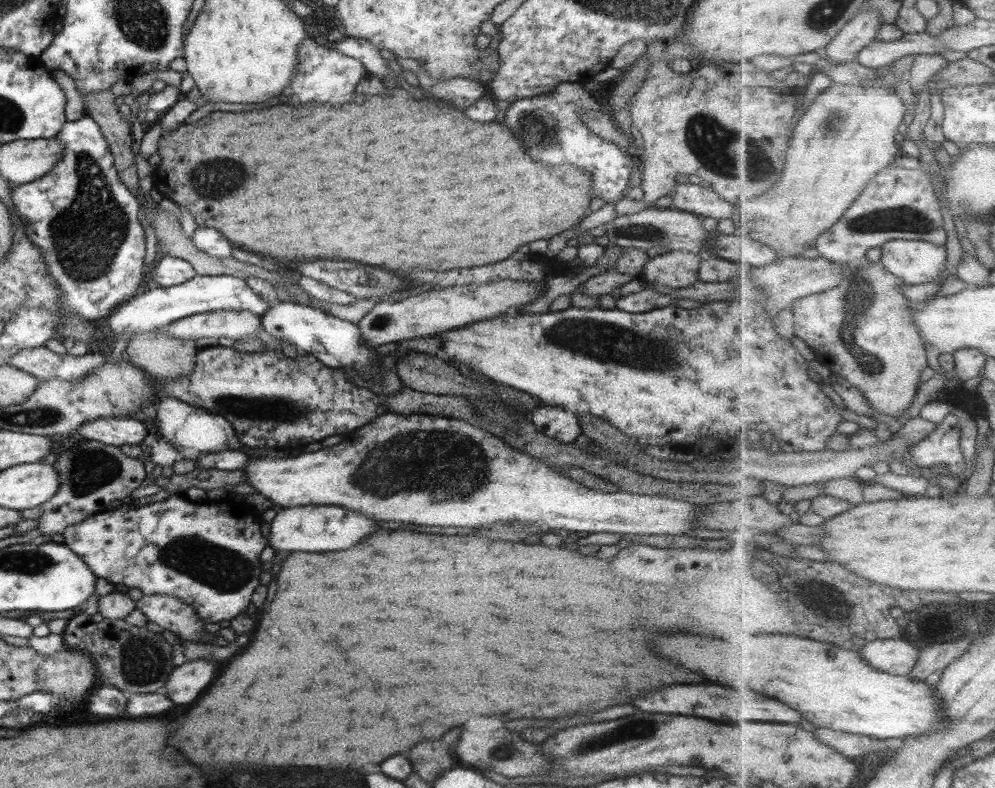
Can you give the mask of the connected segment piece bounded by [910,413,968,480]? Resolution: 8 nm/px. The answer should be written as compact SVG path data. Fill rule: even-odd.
M952 413L939 424L936 432L912 445L910 449L914 451L914 460L918 465L932 467L934 464L944 464L949 474L968 480L966 456L962 452L960 440L962 440L960 420Z

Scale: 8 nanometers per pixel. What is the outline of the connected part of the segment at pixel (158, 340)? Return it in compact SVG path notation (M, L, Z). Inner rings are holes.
M158 329L134 334L127 342L125 355L148 375L170 381L194 370L199 349L194 340L178 340Z

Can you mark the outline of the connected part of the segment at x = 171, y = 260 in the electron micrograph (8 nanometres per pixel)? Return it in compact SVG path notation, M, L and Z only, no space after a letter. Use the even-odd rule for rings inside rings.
M161 256L155 260L154 268L147 270L147 280L154 280L162 287L184 284L197 275L190 262L174 256Z

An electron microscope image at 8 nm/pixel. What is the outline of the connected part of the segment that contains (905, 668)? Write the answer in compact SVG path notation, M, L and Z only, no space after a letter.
M904 636L902 639L878 639L868 642L864 648L860 648L866 661L870 661L874 667L884 672L895 675L910 675L918 666L922 657L920 648L916 648L910 640Z

